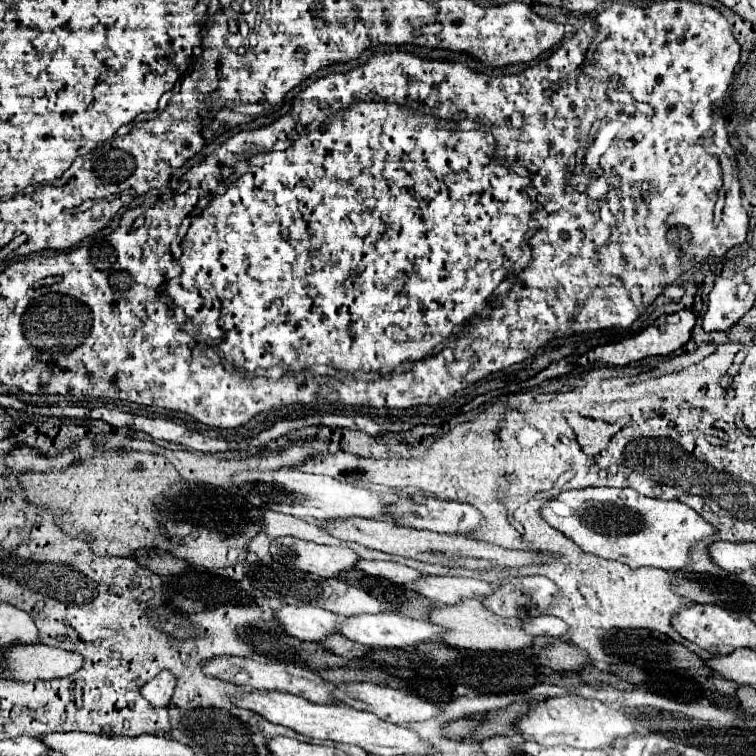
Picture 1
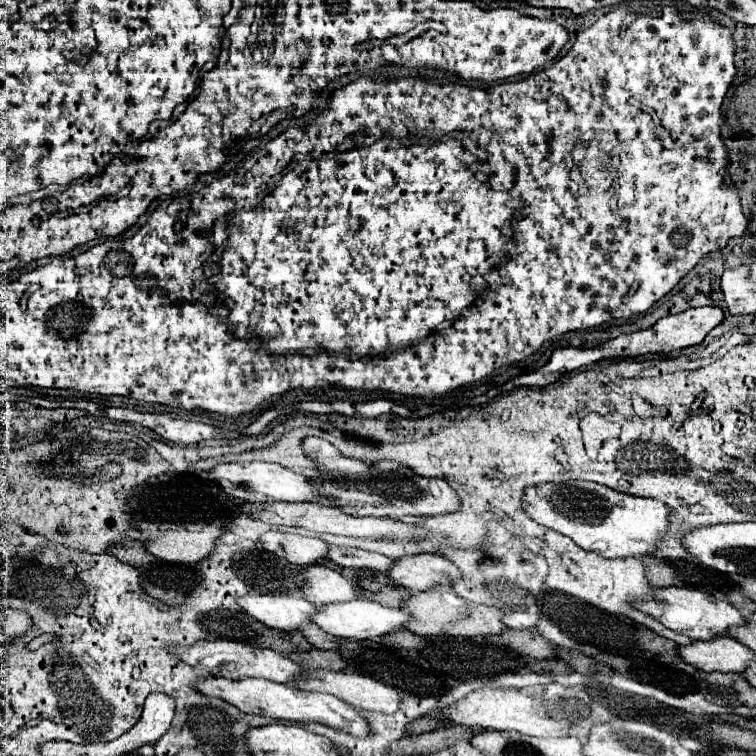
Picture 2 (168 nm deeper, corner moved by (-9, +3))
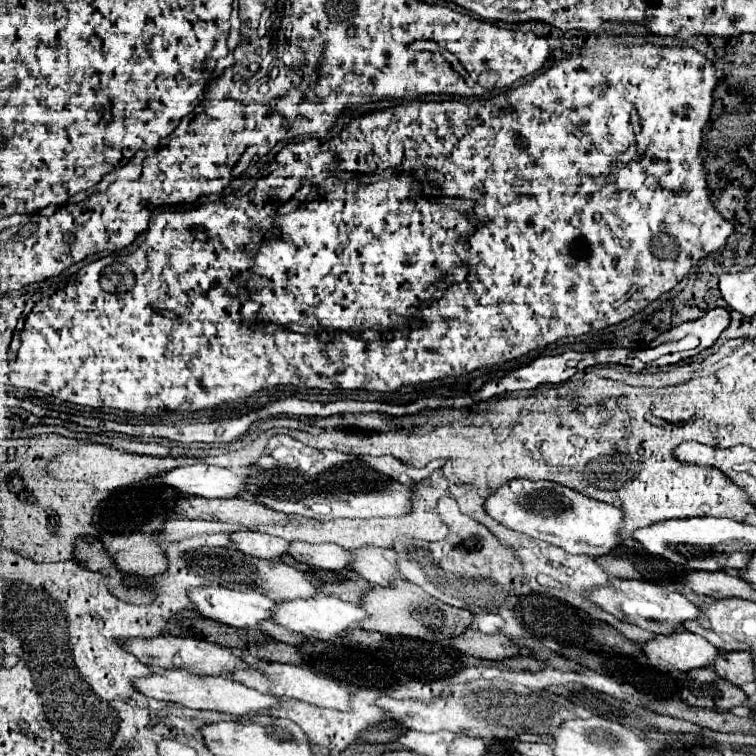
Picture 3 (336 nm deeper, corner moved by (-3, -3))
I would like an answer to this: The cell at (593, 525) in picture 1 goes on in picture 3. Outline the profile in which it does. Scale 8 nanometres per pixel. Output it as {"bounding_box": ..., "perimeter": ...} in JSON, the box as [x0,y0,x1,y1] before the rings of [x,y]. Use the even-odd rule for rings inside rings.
{"bounding_box":[485,479,625,557],"perimeter":[[[515,479],[511,483],[505,483],[485,501],[485,511],[495,521],[513,531],[521,531],[535,539],[553,543],[567,553],[587,557],[603,557],[617,549],[621,545],[617,537],[625,525],[623,511],[619,507],[591,499],[553,481]]]}

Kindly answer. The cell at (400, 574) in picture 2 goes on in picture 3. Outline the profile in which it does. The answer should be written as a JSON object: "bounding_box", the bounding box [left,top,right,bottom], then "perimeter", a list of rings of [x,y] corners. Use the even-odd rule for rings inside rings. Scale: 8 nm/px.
{"bounding_box":[351,549,401,587],"perimeter":[[[357,549],[351,569],[367,579],[373,587],[389,587],[395,577],[401,577],[397,569],[397,553],[393,549]]]}

